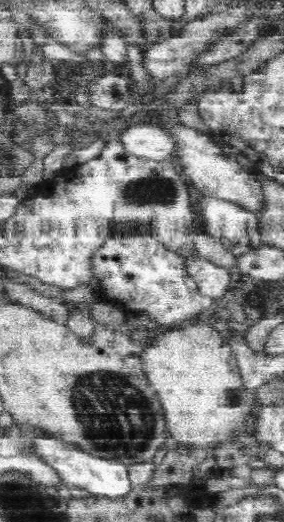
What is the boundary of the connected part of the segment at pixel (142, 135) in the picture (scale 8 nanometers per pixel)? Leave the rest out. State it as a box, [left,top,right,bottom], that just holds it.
[118,123,178,159]

